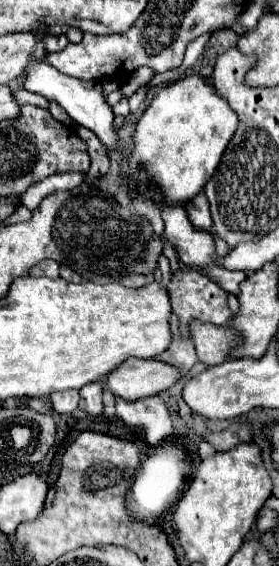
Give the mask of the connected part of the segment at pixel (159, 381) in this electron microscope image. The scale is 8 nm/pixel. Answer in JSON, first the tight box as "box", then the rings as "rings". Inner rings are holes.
{"box":[105,359,179,401],"rings":[[[127,359],[117,365],[105,379],[105,387],[125,401],[139,401],[159,395],[173,387],[179,379],[179,371],[171,365],[163,365],[157,359]]]}

